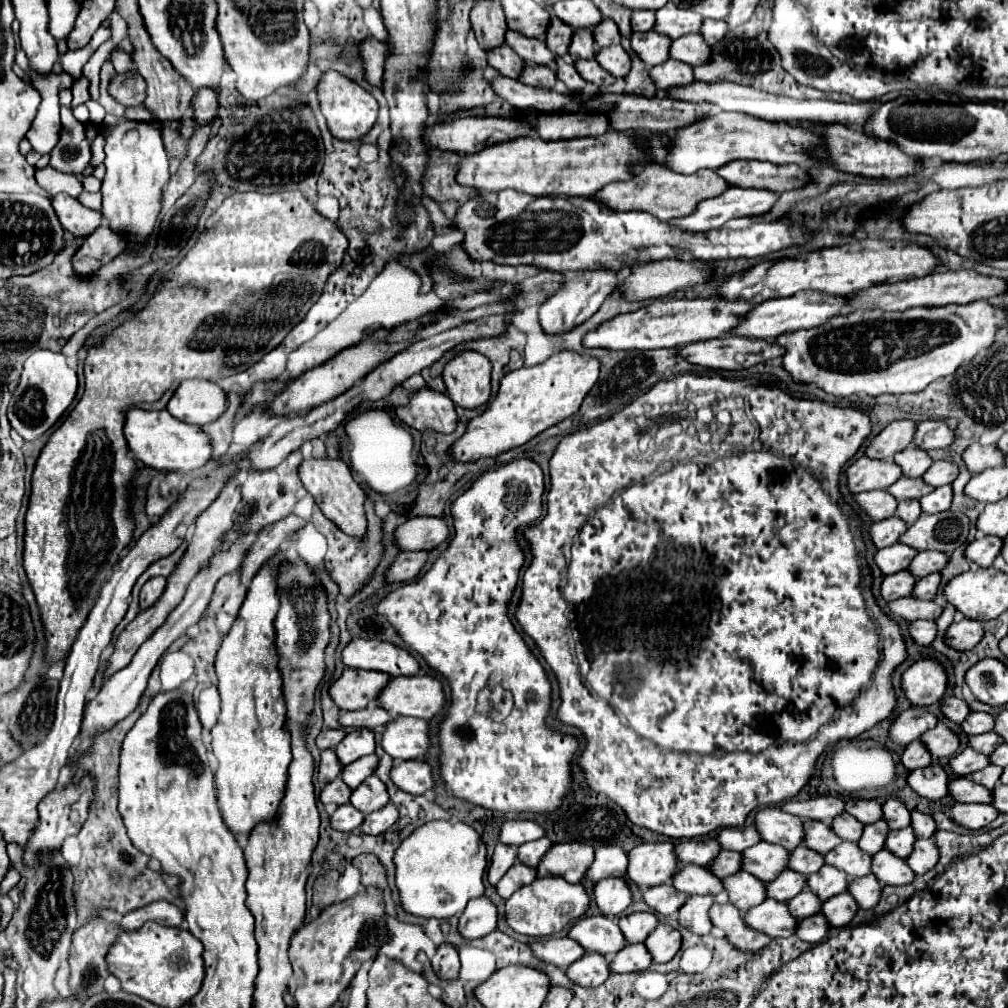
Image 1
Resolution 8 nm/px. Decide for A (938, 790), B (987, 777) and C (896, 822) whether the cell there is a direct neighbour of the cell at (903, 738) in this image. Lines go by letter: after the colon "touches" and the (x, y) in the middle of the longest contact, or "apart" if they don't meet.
A: apart
B: apart
C: apart

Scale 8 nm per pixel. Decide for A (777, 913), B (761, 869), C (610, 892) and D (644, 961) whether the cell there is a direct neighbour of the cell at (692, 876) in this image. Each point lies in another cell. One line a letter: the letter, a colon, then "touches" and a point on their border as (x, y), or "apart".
A: apart
B: apart
C: apart
D: apart

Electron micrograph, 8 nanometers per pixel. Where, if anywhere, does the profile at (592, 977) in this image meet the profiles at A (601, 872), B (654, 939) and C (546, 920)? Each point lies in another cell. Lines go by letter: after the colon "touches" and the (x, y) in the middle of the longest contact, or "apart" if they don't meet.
A: apart
B: apart
C: apart

